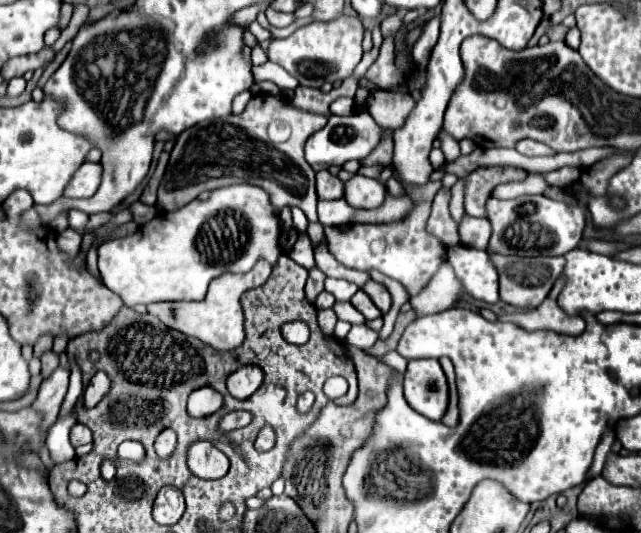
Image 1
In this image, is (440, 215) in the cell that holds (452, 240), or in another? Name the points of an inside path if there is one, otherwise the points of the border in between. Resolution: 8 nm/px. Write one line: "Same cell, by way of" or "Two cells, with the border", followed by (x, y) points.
Same cell, by way of (448, 226)

